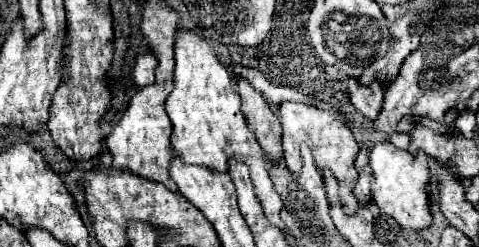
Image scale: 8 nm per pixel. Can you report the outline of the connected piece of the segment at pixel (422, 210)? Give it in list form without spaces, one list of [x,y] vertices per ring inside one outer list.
[[[385,141],[385,143],[377,143],[371,149],[371,169],[375,175],[373,201],[387,217],[393,217],[403,229],[421,231],[431,227],[429,189],[427,189],[431,183],[431,171],[427,157],[423,155],[413,157],[409,151],[397,149],[389,141]]]

